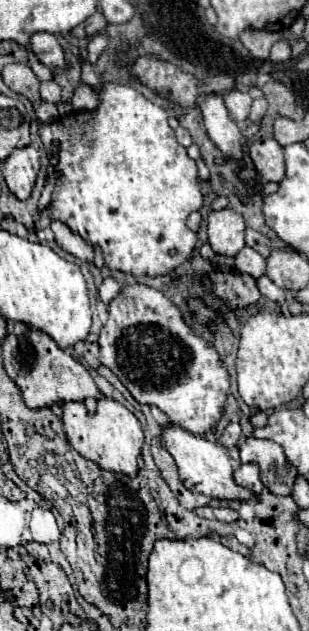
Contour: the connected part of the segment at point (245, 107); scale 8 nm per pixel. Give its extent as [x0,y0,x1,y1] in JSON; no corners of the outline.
[224,92,252,122]

